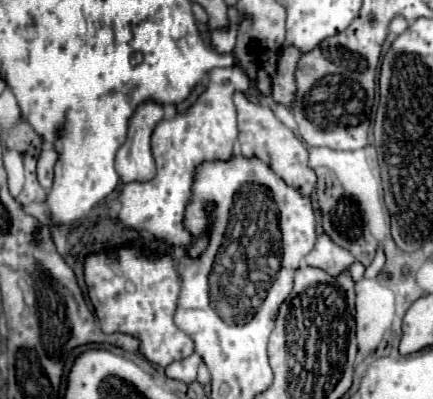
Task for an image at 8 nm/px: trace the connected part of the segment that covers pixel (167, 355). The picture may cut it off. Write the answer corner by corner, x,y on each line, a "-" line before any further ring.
119,249
117,255
89,255
85,283
103,333
125,333
139,339
139,353
151,363
167,367
195,351
193,341
173,321
181,279
171,257
143,257
135,249

